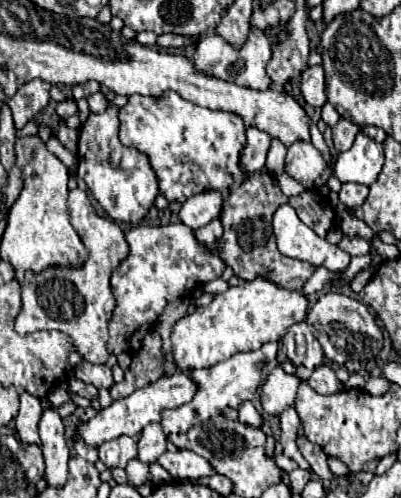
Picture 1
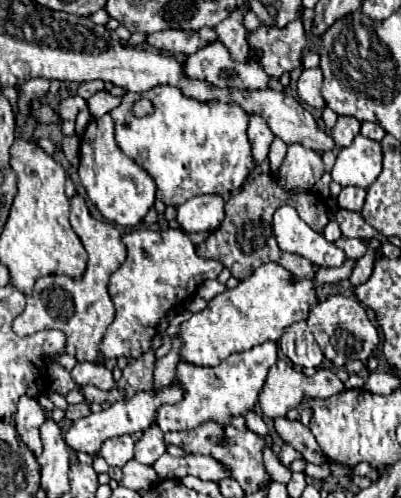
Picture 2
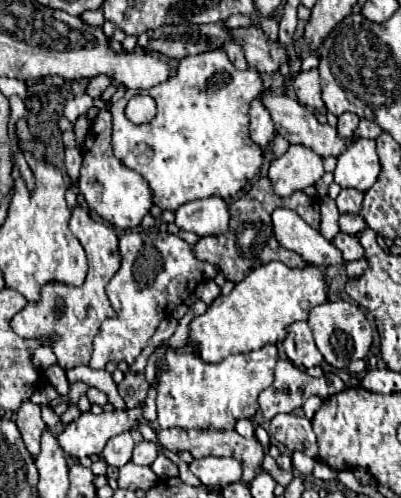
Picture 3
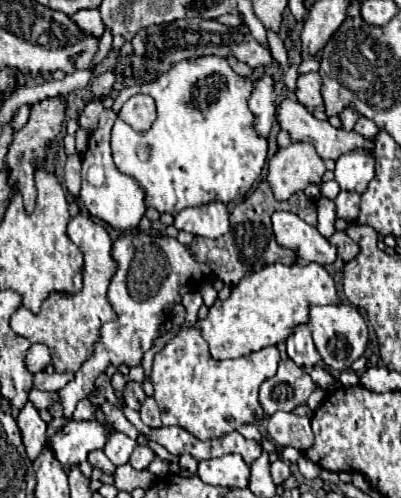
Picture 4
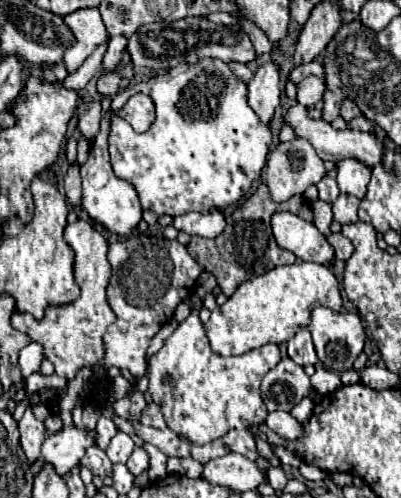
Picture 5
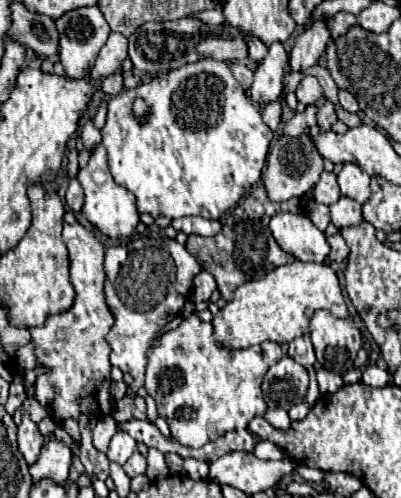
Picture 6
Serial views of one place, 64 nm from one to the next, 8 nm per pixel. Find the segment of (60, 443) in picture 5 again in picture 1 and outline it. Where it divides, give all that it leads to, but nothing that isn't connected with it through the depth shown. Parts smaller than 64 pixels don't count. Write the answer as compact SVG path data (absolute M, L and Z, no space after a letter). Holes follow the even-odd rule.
M178 372L168 378L160 378L158 382L148 384L146 388L140 388L122 400L112 402L108 408L102 408L94 418L80 422L74 430L74 440L82 440L84 444L98 448L102 442L118 438L122 434L126 434L126 436L140 434L144 430L144 426L160 420L160 412L164 408L178 408L180 404L186 404L188 400L192 400L192 380L188 380L188 376L184 376L184 372Z

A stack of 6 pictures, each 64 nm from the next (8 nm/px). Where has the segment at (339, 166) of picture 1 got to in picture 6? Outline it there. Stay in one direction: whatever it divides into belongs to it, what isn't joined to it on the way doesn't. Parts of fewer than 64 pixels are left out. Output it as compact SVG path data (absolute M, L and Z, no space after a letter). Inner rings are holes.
M344 164L338 174L338 184L342 196L348 196L360 204L366 204L370 200L370 176L362 172L356 164Z

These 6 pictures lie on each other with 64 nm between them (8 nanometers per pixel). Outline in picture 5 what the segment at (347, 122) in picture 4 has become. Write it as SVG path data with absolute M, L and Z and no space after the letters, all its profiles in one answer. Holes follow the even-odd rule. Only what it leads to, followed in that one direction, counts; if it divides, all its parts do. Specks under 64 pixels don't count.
M344 98L344 100L342 100L342 108L340 108L340 116L342 116L344 120L350 120L350 118L354 118L354 116L360 116L360 108L358 108L350 98Z

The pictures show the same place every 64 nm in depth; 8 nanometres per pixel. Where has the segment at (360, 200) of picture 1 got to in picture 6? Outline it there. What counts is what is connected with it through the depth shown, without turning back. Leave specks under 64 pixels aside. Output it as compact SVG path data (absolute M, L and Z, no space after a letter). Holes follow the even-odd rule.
M342 196L336 204L330 206L330 214L332 214L332 224L340 230L346 226L358 226L364 218L362 218L362 204L356 200L348 200L346 196Z

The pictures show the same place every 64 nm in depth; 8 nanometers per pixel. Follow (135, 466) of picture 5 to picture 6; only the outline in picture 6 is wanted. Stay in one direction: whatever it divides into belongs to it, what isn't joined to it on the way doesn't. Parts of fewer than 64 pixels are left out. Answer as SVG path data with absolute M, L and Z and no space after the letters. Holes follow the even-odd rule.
M134 452L122 468L124 468L124 472L126 472L130 478L140 476L140 474L146 474L146 458L144 458L140 452Z

